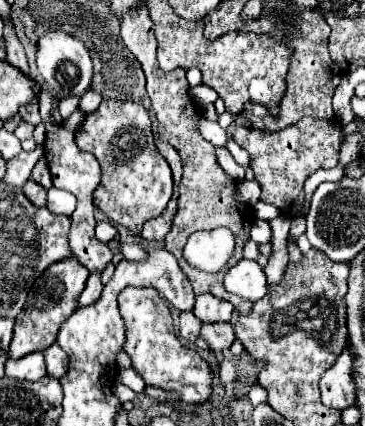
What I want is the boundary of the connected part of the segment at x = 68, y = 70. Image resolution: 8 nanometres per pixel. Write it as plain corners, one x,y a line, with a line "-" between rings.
48,31
40,43
38,43
38,53
36,53
36,65
42,75
42,79
50,85
50,89
58,97
68,97
68,95
82,95
88,91
92,85
92,59
84,43
64,31

